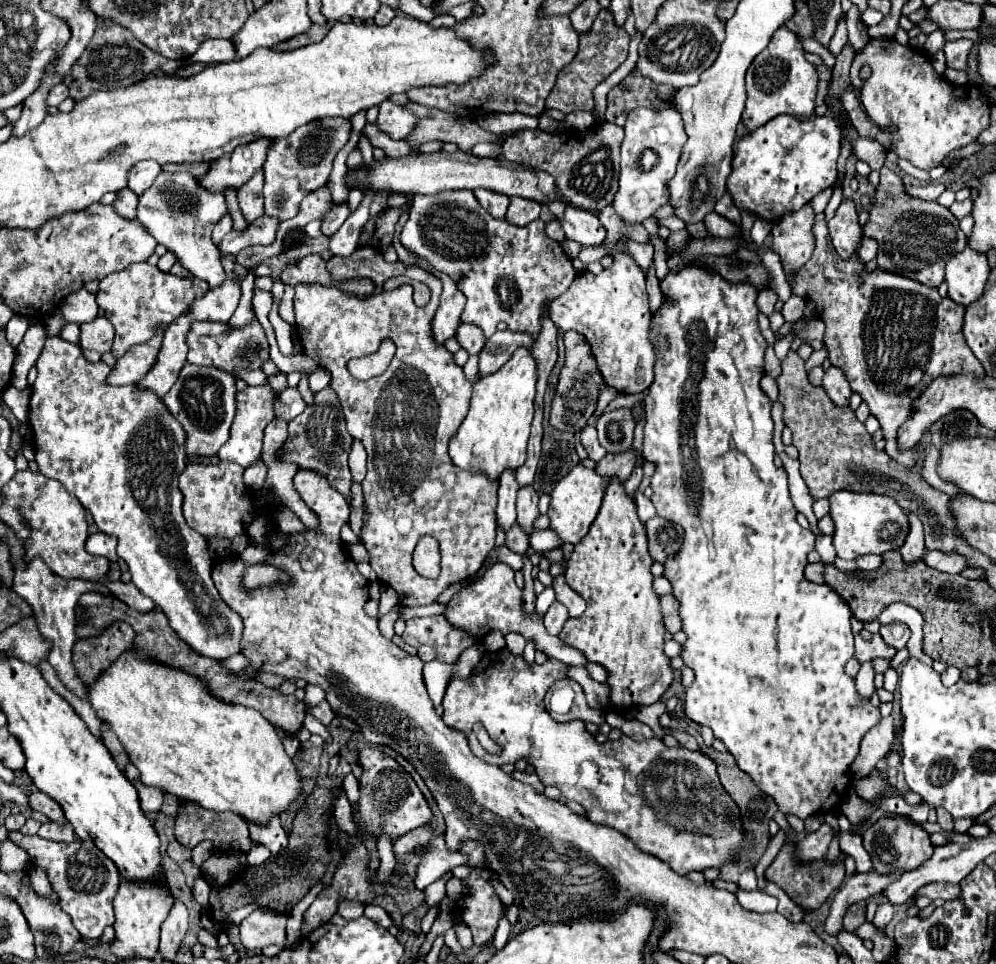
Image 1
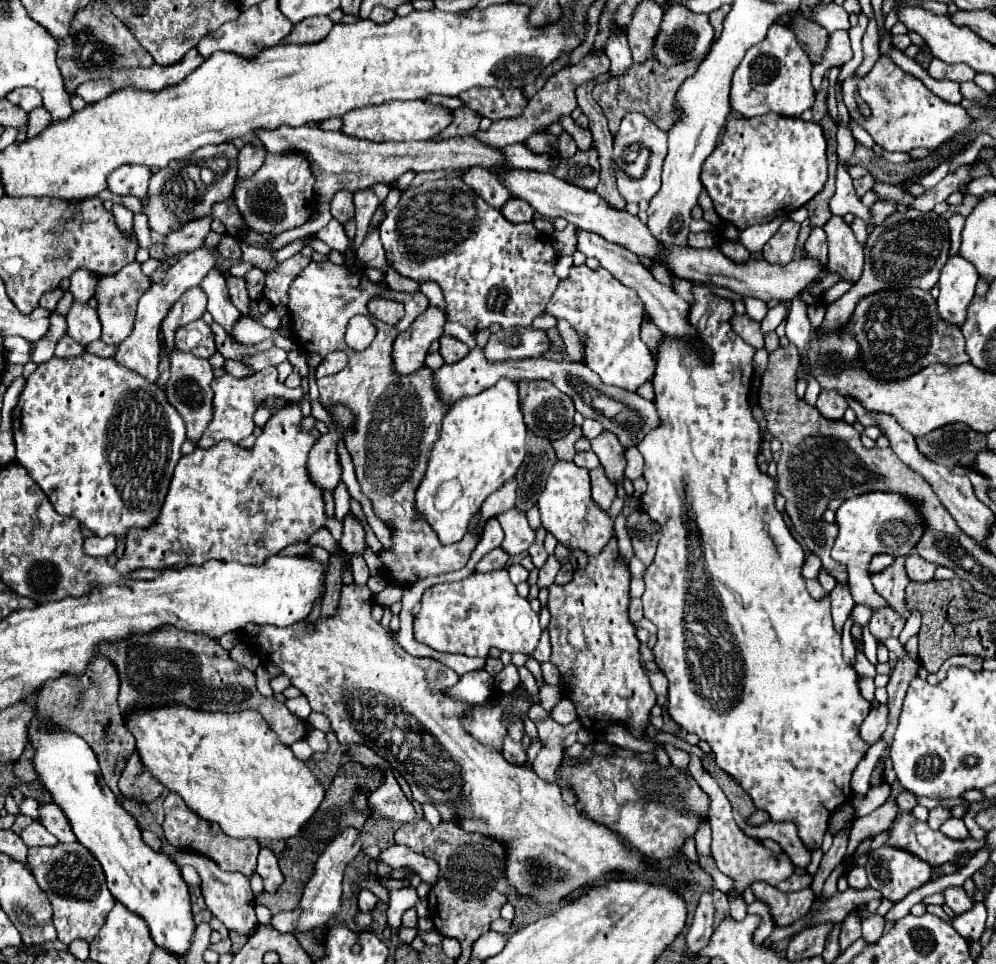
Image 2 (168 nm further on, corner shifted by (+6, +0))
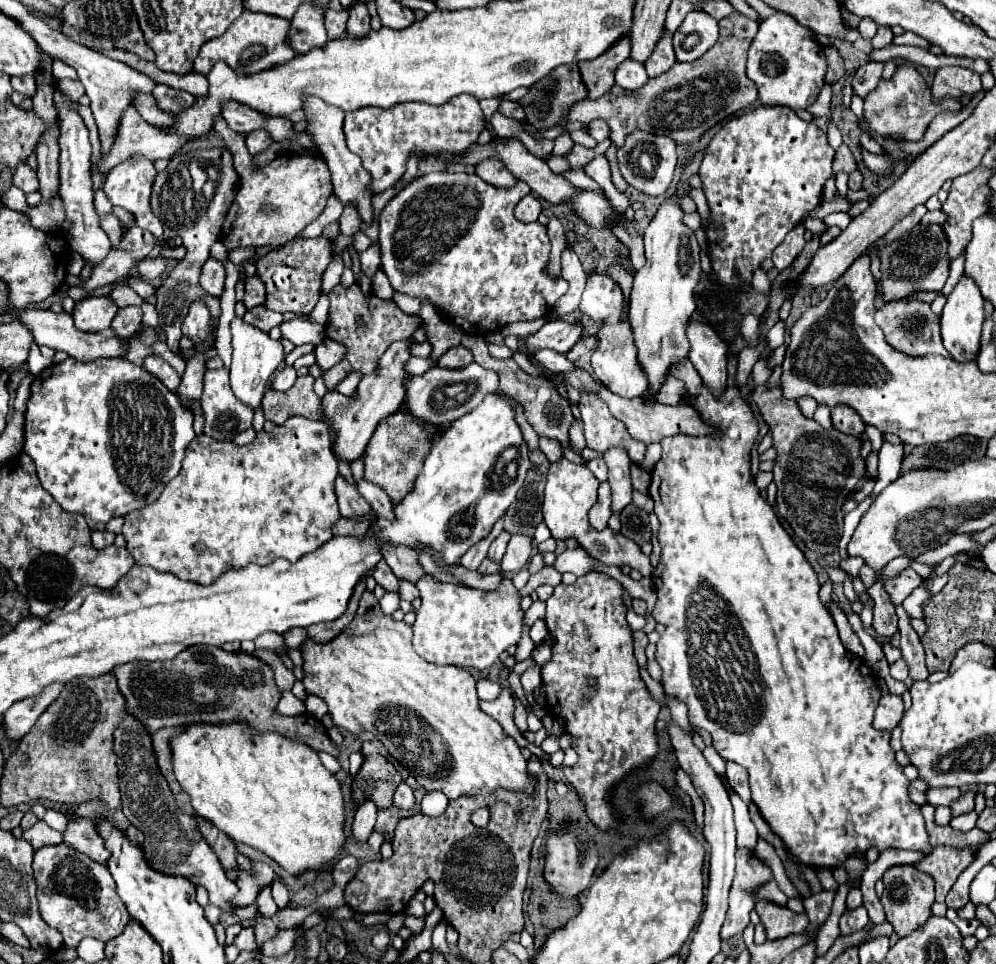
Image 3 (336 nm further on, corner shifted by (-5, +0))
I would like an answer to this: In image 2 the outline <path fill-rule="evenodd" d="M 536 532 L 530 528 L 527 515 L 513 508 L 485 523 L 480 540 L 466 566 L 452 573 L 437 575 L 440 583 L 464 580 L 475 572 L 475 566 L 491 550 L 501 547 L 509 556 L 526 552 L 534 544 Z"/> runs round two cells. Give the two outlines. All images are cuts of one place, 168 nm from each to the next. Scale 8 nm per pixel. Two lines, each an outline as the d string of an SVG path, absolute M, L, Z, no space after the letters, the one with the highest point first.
M517 508L503 512L497 517L497 521L504 532L501 548L507 555L515 556L526 552L534 544L536 532L530 528L527 515Z
M497 517L487 520L483 532L479 534L479 537L480 540L477 546L475 546L475 550L473 550L466 566L456 572L437 575L437 580L440 583L464 580L464 578L469 577L470 574L476 571L475 566L485 554L490 553L495 548L501 547L504 532L501 529L501 524L497 521Z

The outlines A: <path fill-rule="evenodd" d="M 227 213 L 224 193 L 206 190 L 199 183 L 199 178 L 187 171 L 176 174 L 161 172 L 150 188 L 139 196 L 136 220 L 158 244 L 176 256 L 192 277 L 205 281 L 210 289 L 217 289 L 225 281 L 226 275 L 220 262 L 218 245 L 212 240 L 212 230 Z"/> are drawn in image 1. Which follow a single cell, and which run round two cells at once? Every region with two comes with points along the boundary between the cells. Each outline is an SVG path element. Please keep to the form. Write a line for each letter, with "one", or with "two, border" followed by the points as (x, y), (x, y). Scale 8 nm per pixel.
A: one

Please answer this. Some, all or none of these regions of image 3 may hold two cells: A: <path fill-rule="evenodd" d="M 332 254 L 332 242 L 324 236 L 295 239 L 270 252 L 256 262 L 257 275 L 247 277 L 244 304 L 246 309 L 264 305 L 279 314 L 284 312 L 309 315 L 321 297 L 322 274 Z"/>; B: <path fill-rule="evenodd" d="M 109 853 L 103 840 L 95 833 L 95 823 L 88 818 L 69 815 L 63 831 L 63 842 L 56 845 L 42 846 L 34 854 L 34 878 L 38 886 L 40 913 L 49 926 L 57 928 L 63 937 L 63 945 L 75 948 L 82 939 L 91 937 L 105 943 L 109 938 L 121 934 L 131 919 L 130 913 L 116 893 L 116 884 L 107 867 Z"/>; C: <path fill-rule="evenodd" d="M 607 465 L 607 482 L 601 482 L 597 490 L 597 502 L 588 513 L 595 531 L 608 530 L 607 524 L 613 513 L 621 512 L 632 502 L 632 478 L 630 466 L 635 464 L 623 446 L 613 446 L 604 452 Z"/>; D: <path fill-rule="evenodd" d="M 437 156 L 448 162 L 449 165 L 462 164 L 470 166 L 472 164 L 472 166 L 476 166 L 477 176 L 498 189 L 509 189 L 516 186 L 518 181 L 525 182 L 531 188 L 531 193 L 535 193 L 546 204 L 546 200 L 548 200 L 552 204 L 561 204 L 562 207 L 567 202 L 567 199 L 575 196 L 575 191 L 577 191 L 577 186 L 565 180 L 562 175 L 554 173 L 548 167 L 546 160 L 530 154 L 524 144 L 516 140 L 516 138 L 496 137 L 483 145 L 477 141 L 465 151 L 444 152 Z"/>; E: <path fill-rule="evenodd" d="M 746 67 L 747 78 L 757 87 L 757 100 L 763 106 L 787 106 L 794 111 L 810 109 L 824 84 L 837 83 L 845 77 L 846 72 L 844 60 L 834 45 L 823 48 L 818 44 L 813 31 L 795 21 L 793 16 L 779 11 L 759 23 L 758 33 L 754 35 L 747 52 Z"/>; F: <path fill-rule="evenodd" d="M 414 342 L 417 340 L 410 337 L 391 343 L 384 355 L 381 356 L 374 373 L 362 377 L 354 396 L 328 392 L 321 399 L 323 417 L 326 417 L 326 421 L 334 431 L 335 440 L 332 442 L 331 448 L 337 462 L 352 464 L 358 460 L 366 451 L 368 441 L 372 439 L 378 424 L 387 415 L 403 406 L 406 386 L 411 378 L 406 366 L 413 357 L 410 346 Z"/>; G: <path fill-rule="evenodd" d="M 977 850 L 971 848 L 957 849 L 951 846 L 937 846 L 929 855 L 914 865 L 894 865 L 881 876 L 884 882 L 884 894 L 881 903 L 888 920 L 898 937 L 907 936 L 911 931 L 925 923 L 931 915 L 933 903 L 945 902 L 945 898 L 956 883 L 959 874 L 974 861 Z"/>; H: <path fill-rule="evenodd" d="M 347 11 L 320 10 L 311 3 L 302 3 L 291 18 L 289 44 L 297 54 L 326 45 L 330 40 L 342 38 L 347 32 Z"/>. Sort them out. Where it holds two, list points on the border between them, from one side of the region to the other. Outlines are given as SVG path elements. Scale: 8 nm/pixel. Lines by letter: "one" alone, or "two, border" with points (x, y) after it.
A: two, border (256, 275), (265, 288), (263, 304)
B: two, border (63, 842), (85, 853), (106, 865)
C: two, border (607, 480), (611, 493), (612, 513)
D: two, border (475, 165), (485, 158), (496, 157), (519, 180)
E: two, border (823, 48), (822, 52), (826, 62), (825, 82)
F: one
G: two, border (913, 865), (925, 871), (933, 879), (935, 900)
H: two, border (323, 11), (323, 28), (329, 40)

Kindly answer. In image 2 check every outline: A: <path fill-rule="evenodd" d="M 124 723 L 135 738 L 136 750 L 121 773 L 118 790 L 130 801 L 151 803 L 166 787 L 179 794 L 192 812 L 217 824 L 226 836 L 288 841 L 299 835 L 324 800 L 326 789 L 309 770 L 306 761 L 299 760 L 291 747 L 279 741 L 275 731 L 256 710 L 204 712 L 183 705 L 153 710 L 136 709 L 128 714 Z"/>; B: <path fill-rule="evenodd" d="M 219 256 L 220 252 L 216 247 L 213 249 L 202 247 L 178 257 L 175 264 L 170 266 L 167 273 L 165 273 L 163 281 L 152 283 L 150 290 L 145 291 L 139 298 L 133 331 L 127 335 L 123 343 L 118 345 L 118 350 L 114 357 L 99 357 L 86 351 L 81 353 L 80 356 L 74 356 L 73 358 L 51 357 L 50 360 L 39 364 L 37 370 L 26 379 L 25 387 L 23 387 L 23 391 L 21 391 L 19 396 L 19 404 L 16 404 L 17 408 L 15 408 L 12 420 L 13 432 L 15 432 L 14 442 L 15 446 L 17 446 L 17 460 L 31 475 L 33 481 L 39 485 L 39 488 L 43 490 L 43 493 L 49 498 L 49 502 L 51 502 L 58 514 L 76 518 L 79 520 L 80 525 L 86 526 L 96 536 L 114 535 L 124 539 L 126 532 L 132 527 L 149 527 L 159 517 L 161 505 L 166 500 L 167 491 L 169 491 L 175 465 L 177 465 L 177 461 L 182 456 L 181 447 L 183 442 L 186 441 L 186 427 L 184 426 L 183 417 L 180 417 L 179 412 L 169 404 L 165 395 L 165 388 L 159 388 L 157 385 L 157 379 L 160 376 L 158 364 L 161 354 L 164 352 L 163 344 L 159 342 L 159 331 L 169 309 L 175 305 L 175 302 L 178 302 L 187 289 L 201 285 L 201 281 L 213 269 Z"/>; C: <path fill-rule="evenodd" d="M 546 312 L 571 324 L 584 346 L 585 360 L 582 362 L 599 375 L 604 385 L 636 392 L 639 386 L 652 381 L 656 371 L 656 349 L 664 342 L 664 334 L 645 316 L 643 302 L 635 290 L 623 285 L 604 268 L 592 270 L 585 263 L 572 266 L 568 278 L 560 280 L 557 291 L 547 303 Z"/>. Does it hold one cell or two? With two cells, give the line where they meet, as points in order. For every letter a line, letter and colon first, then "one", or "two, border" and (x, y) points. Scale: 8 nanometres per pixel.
A: two, border (136, 748), (142, 765), (164, 787)
B: two, border (113, 358), (127, 368), (156, 383)
C: two, border (645, 316), (640, 323), (639, 336), (655, 361)

